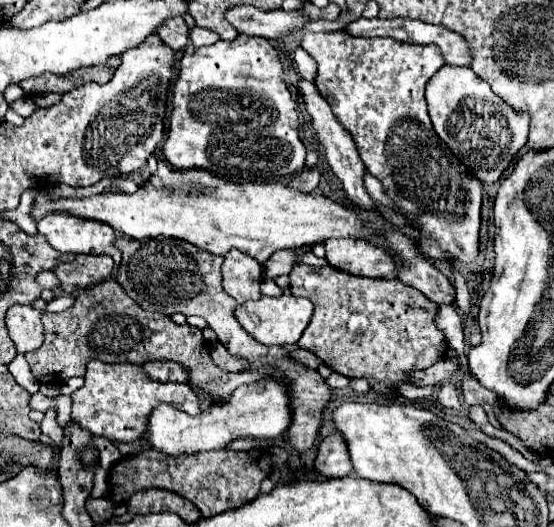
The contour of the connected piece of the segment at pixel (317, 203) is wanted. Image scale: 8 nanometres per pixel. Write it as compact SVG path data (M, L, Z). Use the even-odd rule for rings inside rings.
M163 160L147 186L141 186L131 196L125 192L103 192L89 198L51 198L47 190L41 190L35 196L31 214L37 222L47 214L99 220L115 232L137 240L157 236L179 238L215 256L225 256L231 248L237 248L259 264L269 260L277 250L313 246L329 238L367 236L371 232L355 210L329 198L299 194L283 184L233 184L205 170L175 172Z

